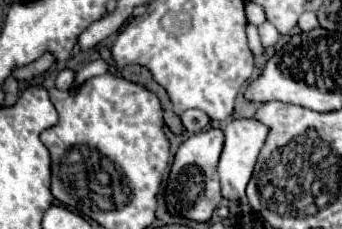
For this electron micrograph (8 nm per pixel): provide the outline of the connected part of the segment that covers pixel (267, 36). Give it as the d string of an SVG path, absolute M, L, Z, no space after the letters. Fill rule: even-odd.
M266 21L264 25L260 25L258 31L260 31L260 39L262 39L262 47L264 47L264 49L272 47L272 45L278 41L278 37L280 37L280 35L276 33L276 27L270 25L268 21Z

